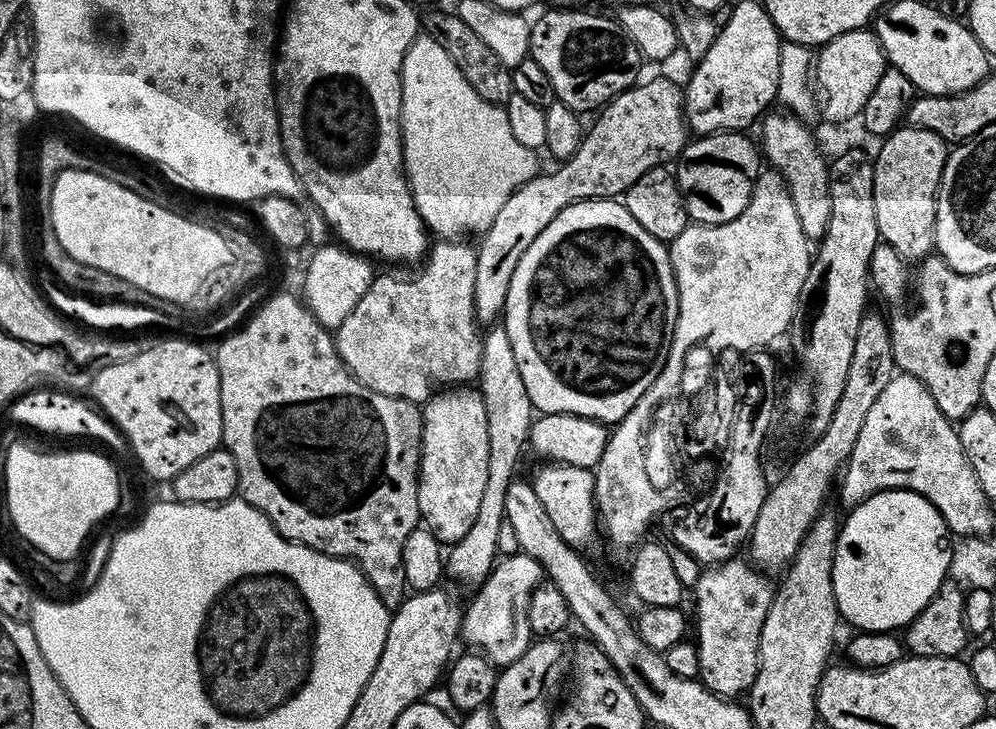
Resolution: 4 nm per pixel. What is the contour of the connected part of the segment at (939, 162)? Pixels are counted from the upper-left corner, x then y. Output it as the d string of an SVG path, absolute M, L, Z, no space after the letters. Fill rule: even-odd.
M901 126L897 128L896 131L890 133L889 136L883 137L881 144L884 145L881 146L880 153L878 153L877 156L874 156L874 163L872 166L872 169L874 170L874 214L878 218L880 238L883 243L893 247L903 261L919 262L933 251L936 242L936 195L938 194L938 186L940 185L940 179L942 178L944 163L948 161L950 148L945 140L943 140L938 134L934 134L925 128L914 128L911 126Z

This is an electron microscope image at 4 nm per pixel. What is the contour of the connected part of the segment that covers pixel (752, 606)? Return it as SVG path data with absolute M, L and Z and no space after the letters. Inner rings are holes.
M733 558L722 564L705 567L694 589L694 643L700 656L698 679L713 694L725 698L736 698L739 692L740 695L747 693L752 687L758 670L758 642L762 634L762 622L766 622L774 595L774 584L764 577L767 575L747 559L740 559Z

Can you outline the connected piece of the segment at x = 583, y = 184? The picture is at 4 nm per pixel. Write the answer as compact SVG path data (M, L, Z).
M660 76L657 80L645 79L637 82L632 88L627 88L622 94L618 94L609 104L599 109L596 121L592 129L583 133L580 145L571 157L559 165L557 172L548 172L531 176L521 188L516 188L506 202L502 202L502 210L494 214L494 222L479 237L480 244L476 248L476 265L474 266L474 302L476 320L479 325L488 326L495 323L503 313L506 294L510 290L510 278L514 278L514 269L522 254L526 254L530 242L554 222L554 218L566 206L577 204L579 200L598 200L601 198L620 198L624 191L642 174L646 174L652 168L667 165L667 160L675 161L684 151L686 143L686 121L684 119L684 94L681 85Z

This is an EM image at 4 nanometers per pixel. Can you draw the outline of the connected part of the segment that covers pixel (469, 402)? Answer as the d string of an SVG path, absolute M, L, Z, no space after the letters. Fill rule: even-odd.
M448 386L423 405L424 439L420 450L418 506L423 527L436 535L441 545L456 544L470 530L482 503L488 477L486 406L472 386Z

